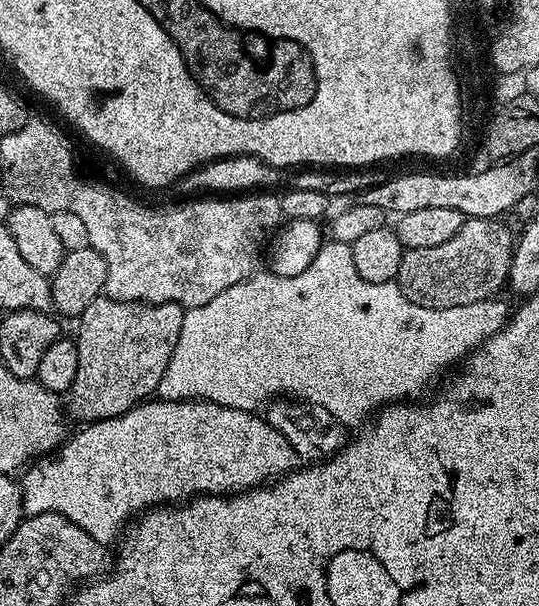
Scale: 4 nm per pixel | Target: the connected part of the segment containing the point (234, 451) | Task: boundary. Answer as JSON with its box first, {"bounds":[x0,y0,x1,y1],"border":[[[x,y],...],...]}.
{"bounds":[20,399,300,546],"border":[[[147,399],[141,405],[132,407],[124,415],[116,415],[112,419],[103,421],[91,421],[78,434],[67,436],[66,440],[58,446],[52,453],[47,453],[25,466],[20,486],[22,490],[22,511],[25,516],[44,515],[45,513],[55,513],[64,515],[76,523],[92,539],[96,539],[100,544],[109,546],[110,541],[117,542],[120,534],[127,528],[128,522],[135,515],[155,507],[165,506],[167,503],[182,503],[187,499],[193,499],[199,495],[229,495],[231,493],[241,493],[248,489],[253,489],[259,485],[265,485],[271,479],[281,479],[287,473],[295,472],[300,458],[294,452],[292,444],[280,433],[280,431],[270,426],[266,419],[258,418],[257,412],[249,413],[243,409],[233,409],[224,407],[220,403],[211,401],[164,401],[161,399]]]}

